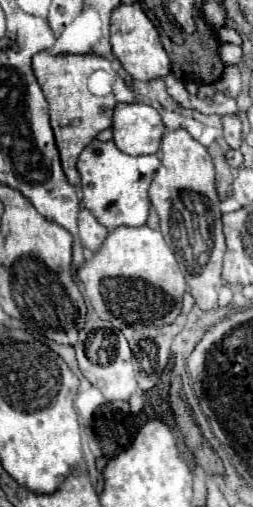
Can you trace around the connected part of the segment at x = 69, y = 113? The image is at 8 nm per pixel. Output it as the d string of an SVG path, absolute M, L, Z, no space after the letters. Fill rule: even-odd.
M42 50L32 58L32 68L50 106L50 122L66 178L70 184L80 186L80 176L76 170L76 160L80 152L98 136L98 132L110 128L114 106L118 102L134 102L136 96L130 86L114 72L110 60L98 54L52 54L48 50ZM94 70L106 70L110 74L116 74L116 94L108 94L102 98L90 94L86 80Z

